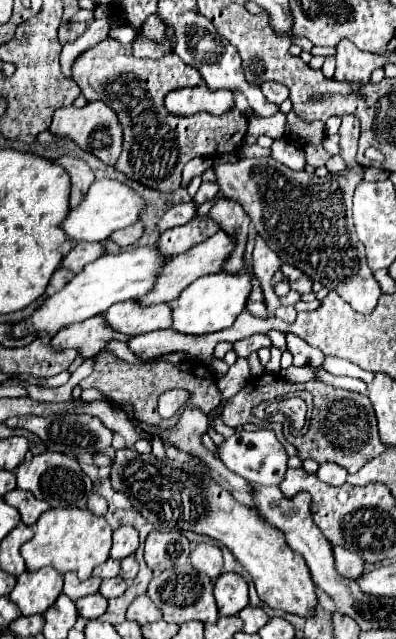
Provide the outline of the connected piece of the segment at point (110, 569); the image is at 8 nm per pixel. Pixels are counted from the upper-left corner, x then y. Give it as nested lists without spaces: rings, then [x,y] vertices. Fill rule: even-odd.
[[[108,559],[106,563],[102,563],[100,567],[94,569],[94,577],[100,577],[100,579],[106,579],[106,577],[116,577],[120,573],[120,561],[116,559]]]

